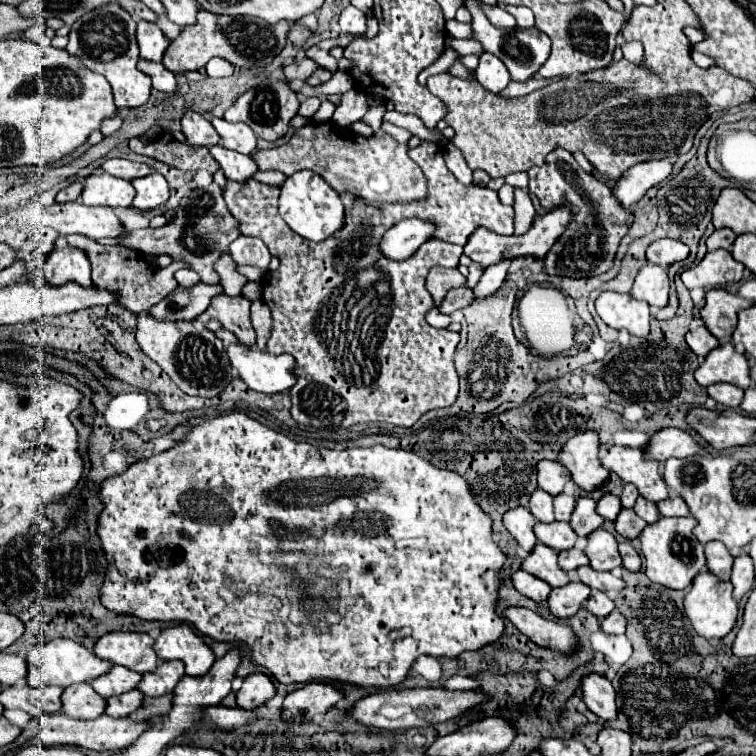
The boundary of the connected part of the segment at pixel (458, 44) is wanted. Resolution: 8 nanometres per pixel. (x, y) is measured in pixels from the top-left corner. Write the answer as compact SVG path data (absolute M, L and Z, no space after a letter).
M453 38L451 40L451 46L461 54L461 56L467 56L467 54L483 54L485 50L483 50L483 46L481 46L481 42L477 42L477 40L473 40L473 38L469 38L469 40L457 40L457 38Z

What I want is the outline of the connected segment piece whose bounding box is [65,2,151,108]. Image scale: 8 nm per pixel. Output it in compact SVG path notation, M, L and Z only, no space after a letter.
M111 2L79 18L71 26L69 44L65 46L65 50L81 58L81 62L89 70L103 74L107 78L107 82L113 88L117 108L137 108L149 100L151 82L145 74L137 70L139 50L137 50L137 40L135 40L135 20L117 2Z

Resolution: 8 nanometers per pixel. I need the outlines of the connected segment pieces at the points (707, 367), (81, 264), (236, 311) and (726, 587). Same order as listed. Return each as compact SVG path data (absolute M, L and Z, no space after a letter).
M721 344L715 350L711 350L705 358L705 362L695 370L695 380L707 388L711 384L727 382L735 384L743 390L751 386L749 378L749 364L743 354L739 354L733 344Z
M77 248L53 250L43 266L43 274L49 286L63 286L65 282L77 282L79 286L91 286L91 266L87 256Z
M217 294L211 298L209 308L197 318L199 322L209 322L211 318L217 318L223 328L233 332L237 336L237 342L243 346L253 346L255 344L255 332L251 328L249 320L249 306L251 300L245 296L227 296L227 294Z
M699 572L685 596L685 612L699 636L707 640L721 640L733 630L737 622L737 602L733 600L733 584L719 580L711 572Z

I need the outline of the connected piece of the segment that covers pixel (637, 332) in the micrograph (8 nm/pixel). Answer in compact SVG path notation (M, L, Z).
M605 292L595 302L599 318L615 328L615 330L627 330L633 336L645 338L649 334L649 304L635 300L629 294L617 294L617 292Z

